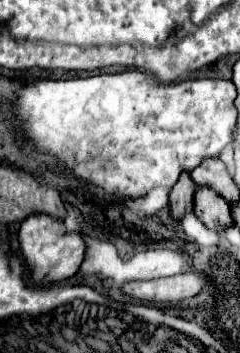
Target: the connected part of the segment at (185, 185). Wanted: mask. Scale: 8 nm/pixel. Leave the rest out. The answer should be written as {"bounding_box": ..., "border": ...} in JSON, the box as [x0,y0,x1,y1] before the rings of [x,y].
{"bounding_box":[169,174,195,220],"border":[[[181,174],[181,180],[173,186],[169,196],[169,210],[175,220],[181,220],[187,212],[193,210],[193,194],[195,188],[189,180],[189,174]]]}

